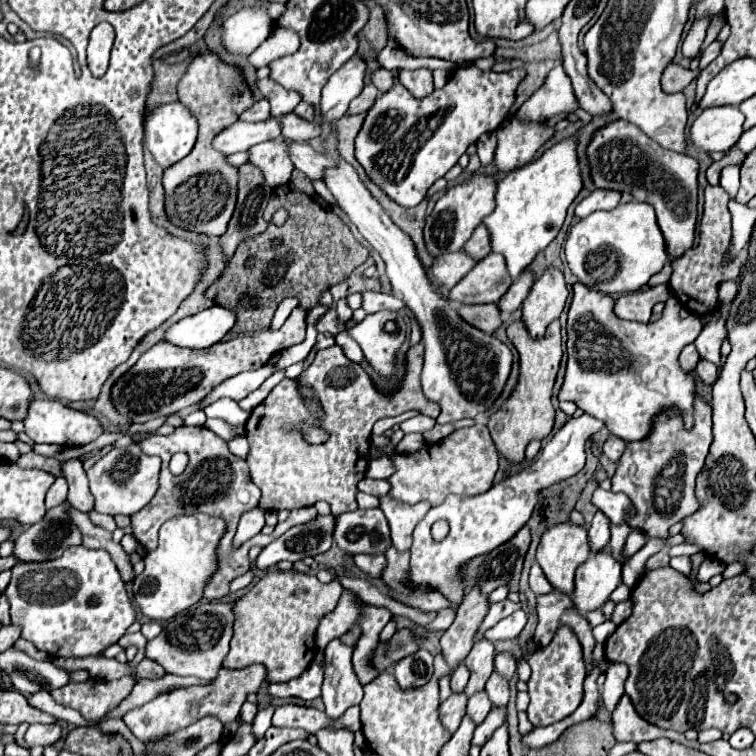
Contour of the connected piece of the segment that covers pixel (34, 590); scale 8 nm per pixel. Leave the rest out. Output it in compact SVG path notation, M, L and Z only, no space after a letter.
M69 546L61 558L45 562L17 562L11 568L11 582L5 588L11 604L11 622L21 628L21 636L33 642L51 658L83 658L97 656L107 646L115 644L125 630L135 622L135 610L127 596L125 584L109 552L89 550L85 546Z

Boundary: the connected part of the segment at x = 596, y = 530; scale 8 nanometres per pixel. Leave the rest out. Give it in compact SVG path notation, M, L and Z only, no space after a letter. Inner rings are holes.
M599 510L589 528L589 544L591 544L593 552L597 552L609 544L609 524L611 524L609 518Z

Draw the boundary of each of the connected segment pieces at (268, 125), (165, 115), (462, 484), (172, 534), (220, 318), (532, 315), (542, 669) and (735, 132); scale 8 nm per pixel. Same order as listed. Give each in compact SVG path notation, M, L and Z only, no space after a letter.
M269 118L267 122L257 122L257 124L237 120L235 124L227 126L213 138L213 148L223 154L235 154L249 150L259 142L267 142L275 138L281 138L281 128L277 118Z
M179 102L161 104L161 106L153 108L153 110L145 110L145 114L143 114L143 134L145 134L145 138L143 138L145 146L153 154L153 160L159 166L169 168L171 164L179 162L181 158L185 158L191 152L191 148L193 148L193 144L197 140L197 120Z
M475 424L471 428L455 430L439 442L425 442L413 454L391 454L395 466L393 476L387 478L391 484L389 496L407 504L427 500L431 506L441 504L449 494L477 496L493 486L493 478L499 466L499 454L489 436L489 428Z
M207 514L177 516L161 526L159 546L143 558L145 570L133 580L133 600L143 616L165 622L203 598L203 586L217 566L215 548L223 530L225 522Z
M211 306L203 312L197 312L175 322L165 332L165 340L173 346L183 348L209 348L217 344L233 324L235 324L233 312L221 306Z
M547 268L545 274L535 280L529 296L523 302L523 324L531 338L545 336L547 326L563 312L567 296L569 290L559 270Z
M559 626L553 640L547 646L539 646L529 656L531 666L531 678L527 682L527 692L531 696L531 704L527 708L529 722L533 726L549 726L553 722L563 720L583 700L583 680L585 680L585 662L583 662L583 650L581 644L571 630L571 626Z
M719 106L703 110L689 130L689 140L697 150L729 150L743 134L743 116L737 106Z

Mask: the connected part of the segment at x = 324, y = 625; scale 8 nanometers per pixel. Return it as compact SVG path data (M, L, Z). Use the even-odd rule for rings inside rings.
M343 592L341 598L339 598L339 602L337 602L337 606L321 618L321 622L319 622L319 626L317 626L315 642L317 642L319 650L323 650L329 640L341 638L341 636L343 636L345 632L349 632L355 624L359 624L361 630L363 630L363 636L359 638L359 642L357 642L357 646L355 646L355 650L353 650L353 668L355 668L355 672L357 672L361 684L367 684L367 680L373 680L373 678L379 674L375 668L369 668L371 648L377 646L379 637L382 642L389 642L396 631L395 620L391 619L391 621L389 621L389 618L391 618L391 612L389 612L387 608L379 608L379 606L373 606L373 604L367 604L367 602L363 602L355 592Z

